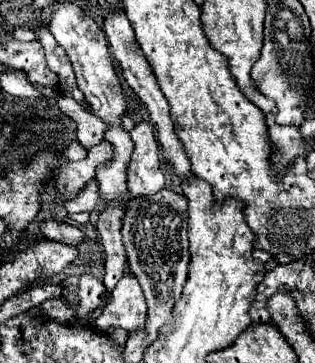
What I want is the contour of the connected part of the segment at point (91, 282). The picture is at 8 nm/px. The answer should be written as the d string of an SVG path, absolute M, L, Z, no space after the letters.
M89 273L81 275L79 279L79 309L77 309L77 315L81 319L87 317L89 311L93 311L95 307L99 307L103 303L103 293L105 293L105 285L99 277L93 277Z

